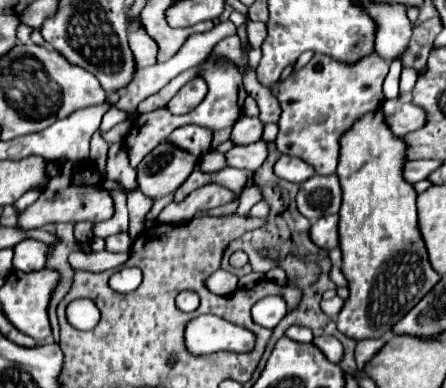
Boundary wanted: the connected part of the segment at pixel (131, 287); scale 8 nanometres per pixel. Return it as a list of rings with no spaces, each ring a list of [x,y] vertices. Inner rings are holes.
[[[123,267],[109,279],[109,286],[118,293],[134,291],[142,282],[142,271],[137,267]]]

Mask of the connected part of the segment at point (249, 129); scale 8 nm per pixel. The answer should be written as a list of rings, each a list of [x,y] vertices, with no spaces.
[[[242,115],[236,121],[236,125],[232,127],[230,141],[234,145],[248,145],[248,143],[258,141],[260,135],[262,135],[262,121],[258,117],[246,117],[246,115]]]

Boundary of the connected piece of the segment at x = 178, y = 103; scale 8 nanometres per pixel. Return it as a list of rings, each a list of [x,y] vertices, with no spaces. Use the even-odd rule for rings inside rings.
[[[194,77],[188,81],[170,101],[168,101],[168,111],[174,115],[184,115],[190,113],[198,103],[206,97],[206,83],[202,77]]]

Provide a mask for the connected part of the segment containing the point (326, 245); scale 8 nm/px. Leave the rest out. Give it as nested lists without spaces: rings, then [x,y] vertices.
[[[338,215],[320,217],[318,223],[310,227],[312,243],[320,249],[334,249],[338,245]]]

